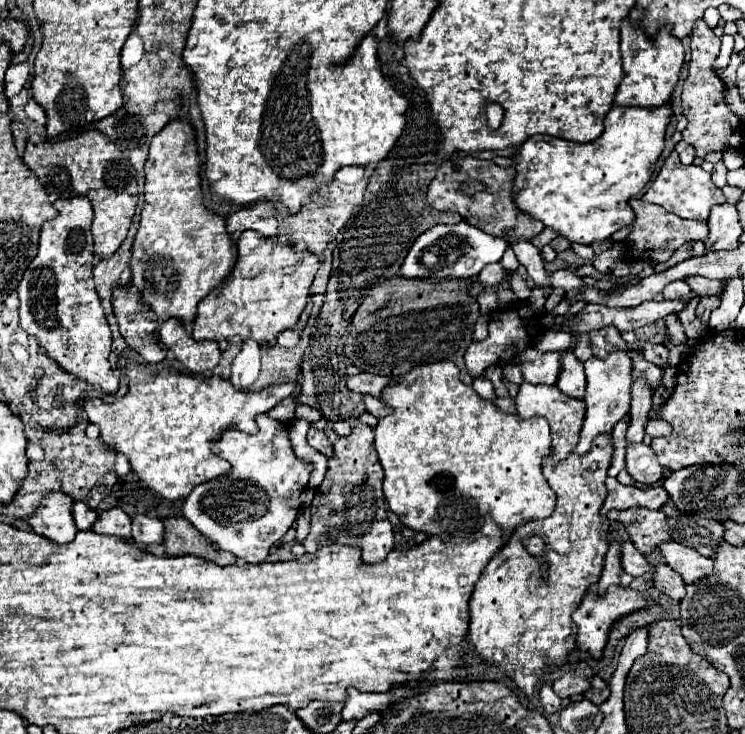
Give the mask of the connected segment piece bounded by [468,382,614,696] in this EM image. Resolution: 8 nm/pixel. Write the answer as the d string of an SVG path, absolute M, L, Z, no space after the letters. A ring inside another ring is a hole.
M524 382L520 386L520 392L516 396L516 412L522 418L532 416L544 416L550 422L552 428L552 448L550 456L544 458L544 478L548 480L550 488L556 492L556 508L554 512L544 520L532 520L516 528L514 536L508 540L508 544L496 554L490 564L482 570L480 580L476 582L472 600L470 600L470 630L468 630L468 642L474 648L474 654L480 660L486 660L494 666L502 666L506 672L512 674L514 682L522 688L526 696L532 696L536 692L536 682L546 676L546 664L548 666L562 666L568 662L568 654L576 648L576 624L572 622L572 612L580 606L584 594L588 588L596 586L604 558L608 552L608 540L606 532L610 528L610 522L606 516L600 514L600 508L606 498L606 472L610 466L612 456L612 438L608 434L602 434L598 438L598 446L592 446L592 450L584 456L576 456L574 448L578 444L578 434L584 420L584 400L572 400L556 386L544 386L544 384L528 384ZM526 536L540 536L546 540L548 554L544 560L548 562L548 582L542 580L542 560L536 556L530 556L526 548L522 546L522 540Z

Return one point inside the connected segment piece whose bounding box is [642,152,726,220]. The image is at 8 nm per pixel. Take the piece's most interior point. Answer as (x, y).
(687, 191)

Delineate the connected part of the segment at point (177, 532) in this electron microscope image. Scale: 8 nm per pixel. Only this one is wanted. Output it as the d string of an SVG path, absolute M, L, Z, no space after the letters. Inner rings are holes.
M164 518L164 550L168 556L202 556L216 564L238 564L238 558L230 552L218 550L202 532L198 532L186 518Z

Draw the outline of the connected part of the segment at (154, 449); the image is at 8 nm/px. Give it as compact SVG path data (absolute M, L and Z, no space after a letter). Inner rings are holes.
M142 364L128 366L128 378L130 386L124 398L110 404L100 398L86 398L84 410L90 422L100 426L104 444L126 454L138 478L168 500L186 498L194 486L226 474L230 466L224 458L212 454L212 442L226 428L256 434L256 414L272 410L296 386L280 384L260 392L242 392L220 376L196 378L172 368L150 370Z

